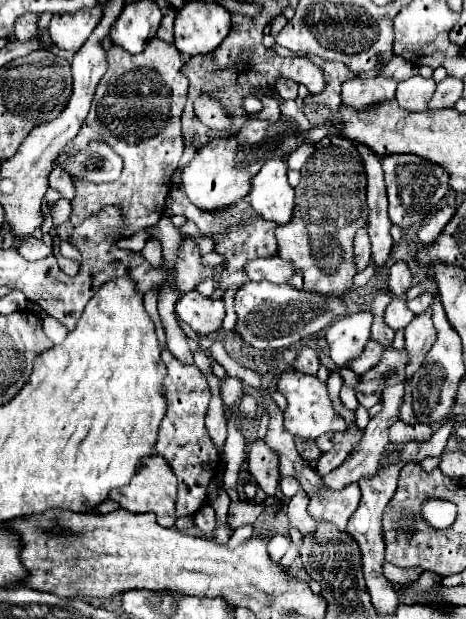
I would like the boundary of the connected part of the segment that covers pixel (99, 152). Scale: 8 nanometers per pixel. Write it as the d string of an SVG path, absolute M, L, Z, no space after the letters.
M89 142L79 152L73 152L71 146L67 146L65 152L57 156L55 166L67 170L73 182L79 178L91 178L91 182L109 182L121 176L123 160L109 144Z

